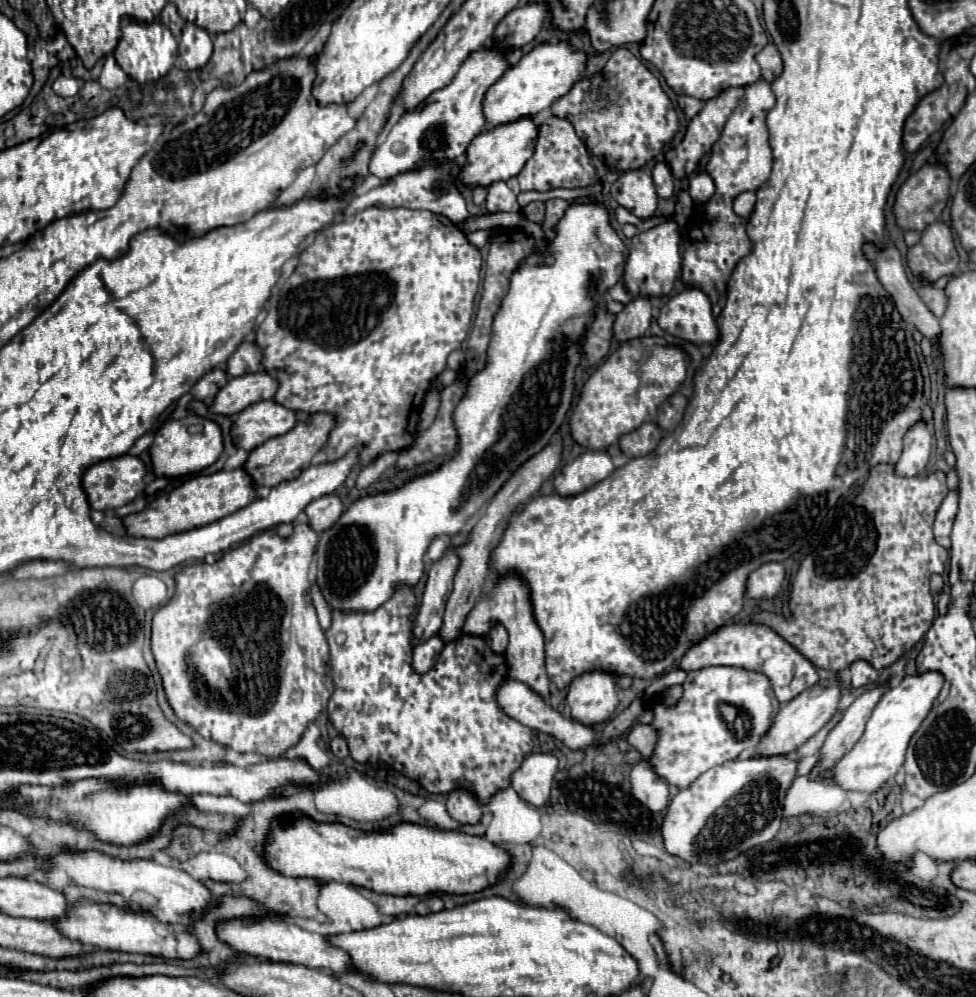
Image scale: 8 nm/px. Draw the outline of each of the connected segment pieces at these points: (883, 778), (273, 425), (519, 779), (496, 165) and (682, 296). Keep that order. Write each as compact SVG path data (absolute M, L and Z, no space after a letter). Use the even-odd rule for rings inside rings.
M925 671L917 675L907 675L897 687L885 691L881 701L873 709L873 715L867 721L863 737L833 767L835 773L833 781L847 791L867 791L867 793L879 791L887 783L887 779L893 777L899 771L899 767L903 767L907 745L913 733L925 721L927 713L931 711L943 683L945 677L939 671Z
M259 401L237 415L231 433L233 437L237 437L237 445L251 453L267 439L291 431L295 423L297 419L291 409L285 409L275 401Z
M531 753L523 759L521 767L511 775L511 787L527 803L543 807L549 801L555 771L557 771L557 759L553 755Z
M519 119L515 123L499 125L479 133L467 147L467 161L459 173L461 183L465 187L475 189L477 185L489 187L495 181L507 181L511 177L517 177L517 173L525 167L525 163L533 155L535 139L537 139L537 127L533 119Z
M685 289L671 297L661 307L657 321L663 331L693 345L715 345L719 339L711 303L707 295L697 289Z

